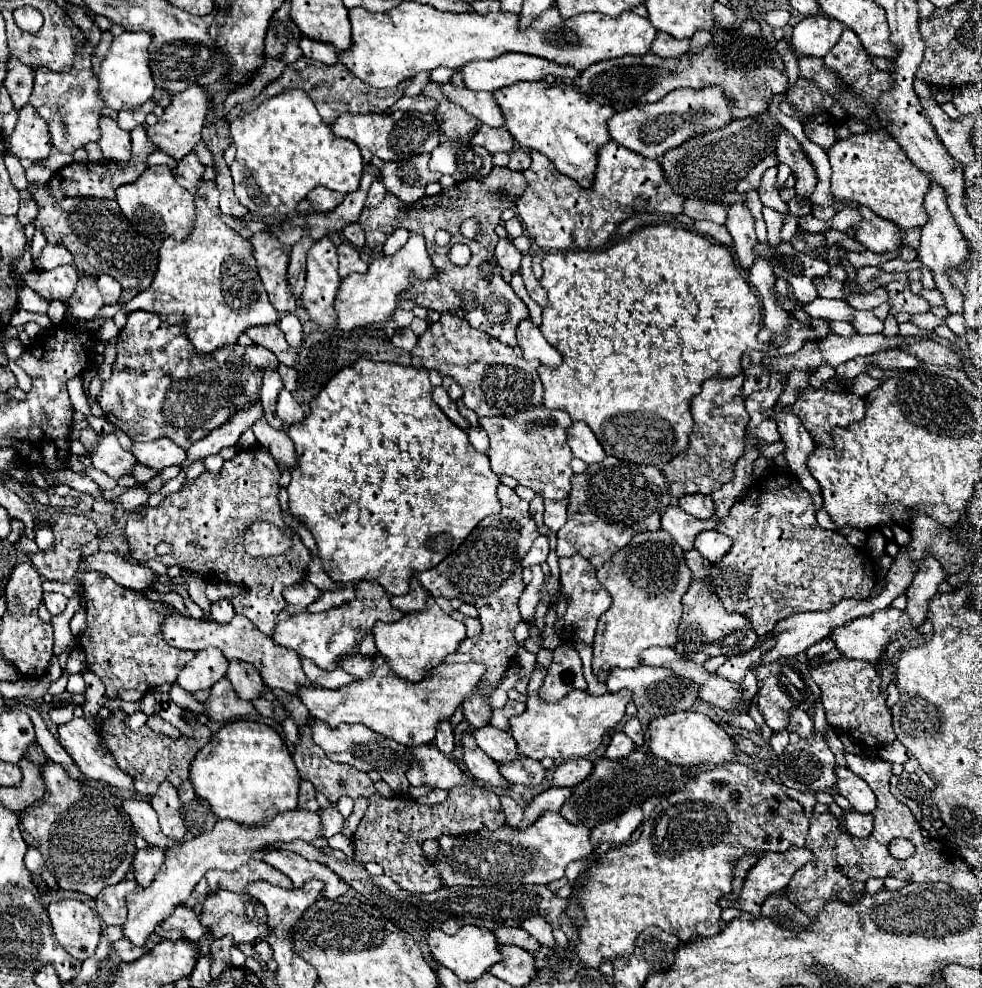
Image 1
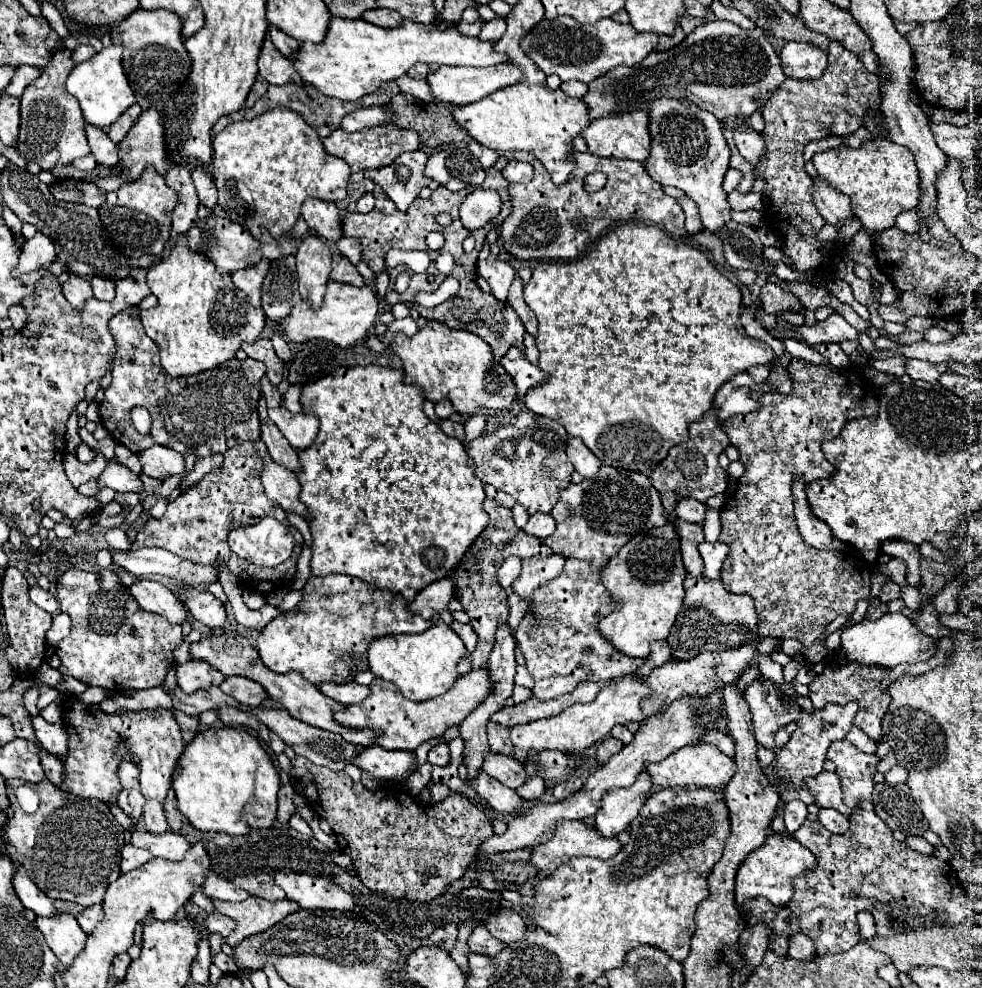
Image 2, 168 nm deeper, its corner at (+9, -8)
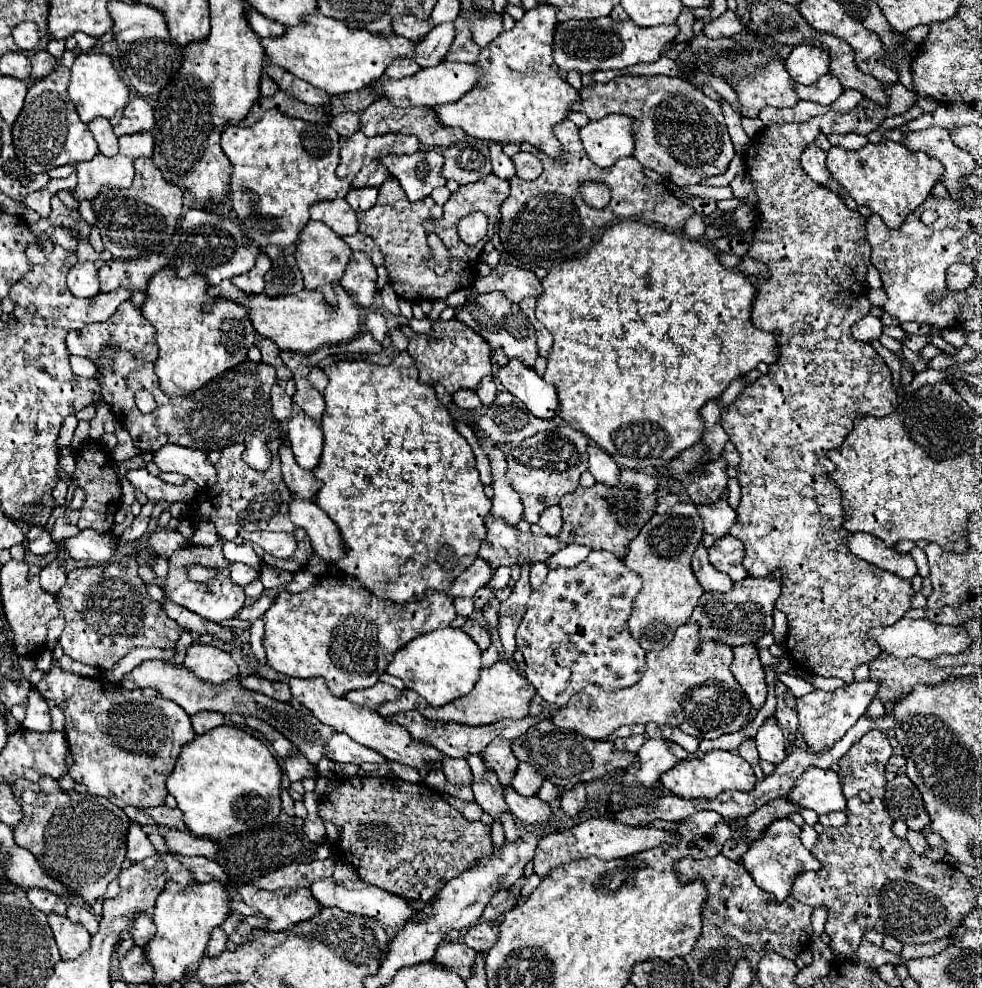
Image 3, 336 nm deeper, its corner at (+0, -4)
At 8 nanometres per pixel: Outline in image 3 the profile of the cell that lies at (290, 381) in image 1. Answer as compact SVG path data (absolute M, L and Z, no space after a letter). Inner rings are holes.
M278 384L272 386L270 396L272 396L272 412L274 412L274 418L280 420L280 422L288 420L292 416L292 412L294 412L292 398Z

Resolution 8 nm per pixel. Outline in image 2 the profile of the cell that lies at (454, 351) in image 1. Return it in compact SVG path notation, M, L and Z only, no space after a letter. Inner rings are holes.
M427 322L413 338L395 334L389 348L403 360L405 384L421 386L427 400L449 400L459 414L513 410L517 388L505 368L493 360L489 344L479 336L453 330L443 322Z

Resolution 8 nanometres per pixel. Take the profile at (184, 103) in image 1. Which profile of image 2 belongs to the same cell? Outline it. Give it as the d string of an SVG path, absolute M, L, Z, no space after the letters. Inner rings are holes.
M149 108L145 110L139 120L135 122L135 126L129 130L129 134L123 138L121 144L117 144L119 148L119 166L121 170L119 172L111 172L111 166L105 166L105 164L99 164L97 170L93 170L91 176L87 176L85 180L99 180L99 178L117 178L117 176L123 176L127 178L127 182L133 182L139 178L141 170L145 166L153 166L159 174L165 174L165 170L169 168L167 164L167 158L165 158L165 140L163 140L163 114L157 112L155 108Z

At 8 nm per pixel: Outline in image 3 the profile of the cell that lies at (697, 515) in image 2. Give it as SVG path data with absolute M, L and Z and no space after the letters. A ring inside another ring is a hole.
M720 498L720 502L700 504L698 514L702 516L704 532L714 534L716 538L722 538L724 534L728 534L730 526L736 520L736 512L730 508L730 504L724 498Z

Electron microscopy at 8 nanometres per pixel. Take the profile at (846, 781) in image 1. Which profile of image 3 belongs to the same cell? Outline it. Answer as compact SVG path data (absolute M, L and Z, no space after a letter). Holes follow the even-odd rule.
M810 768L802 778L798 778L798 786L790 790L788 798L802 808L810 808L816 814L826 814L846 810L846 798L842 794L840 776L834 770Z

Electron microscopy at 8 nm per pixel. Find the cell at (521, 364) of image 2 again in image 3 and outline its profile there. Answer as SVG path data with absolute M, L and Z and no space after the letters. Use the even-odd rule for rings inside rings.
M512 358L506 366L498 368L496 376L502 386L518 400L522 400L534 416L552 418L556 414L556 388L538 376L534 368L528 368L518 358Z

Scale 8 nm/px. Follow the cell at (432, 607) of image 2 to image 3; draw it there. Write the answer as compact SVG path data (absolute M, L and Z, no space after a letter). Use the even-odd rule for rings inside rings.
M480 558L468 568L464 570L452 584L450 584L450 590L446 592L450 598L472 598L474 592L480 588L480 586L486 586L488 580L492 578L492 570L490 566L486 566L486 562L482 562Z

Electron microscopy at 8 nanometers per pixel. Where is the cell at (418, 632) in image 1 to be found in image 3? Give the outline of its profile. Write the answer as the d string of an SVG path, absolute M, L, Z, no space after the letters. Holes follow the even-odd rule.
M440 628L402 646L394 654L394 660L388 664L386 672L402 678L406 688L418 692L422 698L426 698L428 704L444 706L474 688L480 668L480 650L472 638L460 628Z

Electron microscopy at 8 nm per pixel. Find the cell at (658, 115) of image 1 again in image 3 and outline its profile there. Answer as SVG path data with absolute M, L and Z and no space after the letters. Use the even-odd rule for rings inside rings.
M610 114L602 120L588 122L584 128L580 128L580 138L590 160L600 168L608 168L616 160L634 154L634 118L622 114Z

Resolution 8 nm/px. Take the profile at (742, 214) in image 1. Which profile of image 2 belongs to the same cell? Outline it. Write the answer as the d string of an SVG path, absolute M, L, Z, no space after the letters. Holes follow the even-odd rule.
M655 98L653 102L645 102L641 106L619 106L615 112L625 114L633 110L643 110L649 114L651 148L649 160L643 162L645 170L659 184L675 186L685 192L697 204L703 226L709 232L717 232L725 222L731 220L731 208L725 200L727 194L721 188L723 176L729 168L729 146L723 138L719 120L711 112L701 110L697 104L677 98Z

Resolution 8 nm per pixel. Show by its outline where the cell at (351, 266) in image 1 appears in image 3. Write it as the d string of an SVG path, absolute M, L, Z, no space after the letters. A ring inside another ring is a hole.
M354 252L352 254L340 284L344 286L344 290L348 290L354 296L354 300L360 306L368 308L374 302L374 296L376 296L376 268L364 252Z

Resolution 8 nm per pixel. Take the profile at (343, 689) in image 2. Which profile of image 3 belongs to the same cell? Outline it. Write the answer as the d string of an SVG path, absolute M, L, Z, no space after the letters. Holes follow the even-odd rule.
M376 682L372 688L350 690L348 694L344 694L344 698L348 698L350 702L360 704L360 706L370 706L370 708L376 708L378 704L388 702L388 700L398 698L398 696L400 696L400 690L396 690L394 686L384 684L384 682Z

